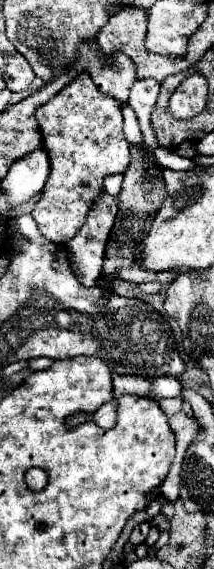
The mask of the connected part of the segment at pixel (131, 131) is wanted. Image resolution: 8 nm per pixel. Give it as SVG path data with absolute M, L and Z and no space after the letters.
M124 106L124 136L126 136L126 142L130 144L130 148L140 148L144 144L142 140L142 132L138 128L138 120L136 120L136 114L130 106Z

